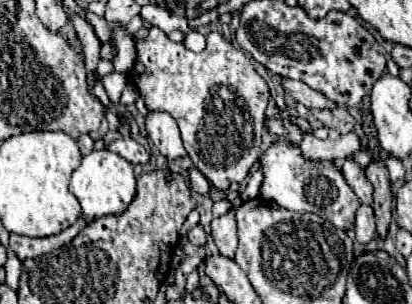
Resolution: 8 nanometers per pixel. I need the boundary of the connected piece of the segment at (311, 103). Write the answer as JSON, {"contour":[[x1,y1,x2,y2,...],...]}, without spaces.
{"contour":[[285,79,283,81,283,89,301,105,309,107,309,109,335,109,335,103,331,99,327,99,323,93,311,89,307,83,303,81,293,81,293,79]]}

